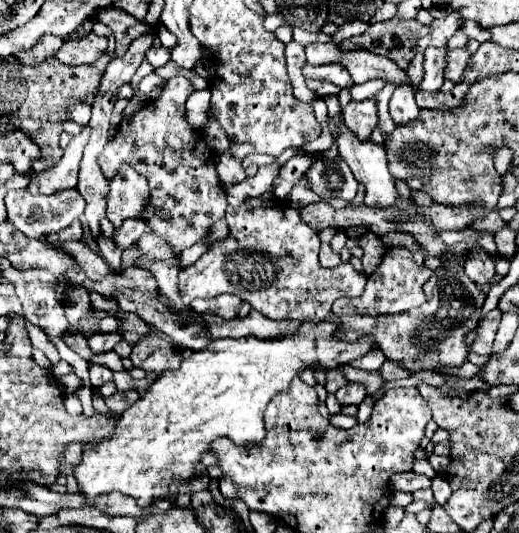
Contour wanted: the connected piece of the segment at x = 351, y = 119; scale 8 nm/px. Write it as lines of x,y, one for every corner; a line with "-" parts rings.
365,98
361,102
351,100
345,106
345,124
359,136
359,140
369,140
373,128
377,126
377,102
373,98

